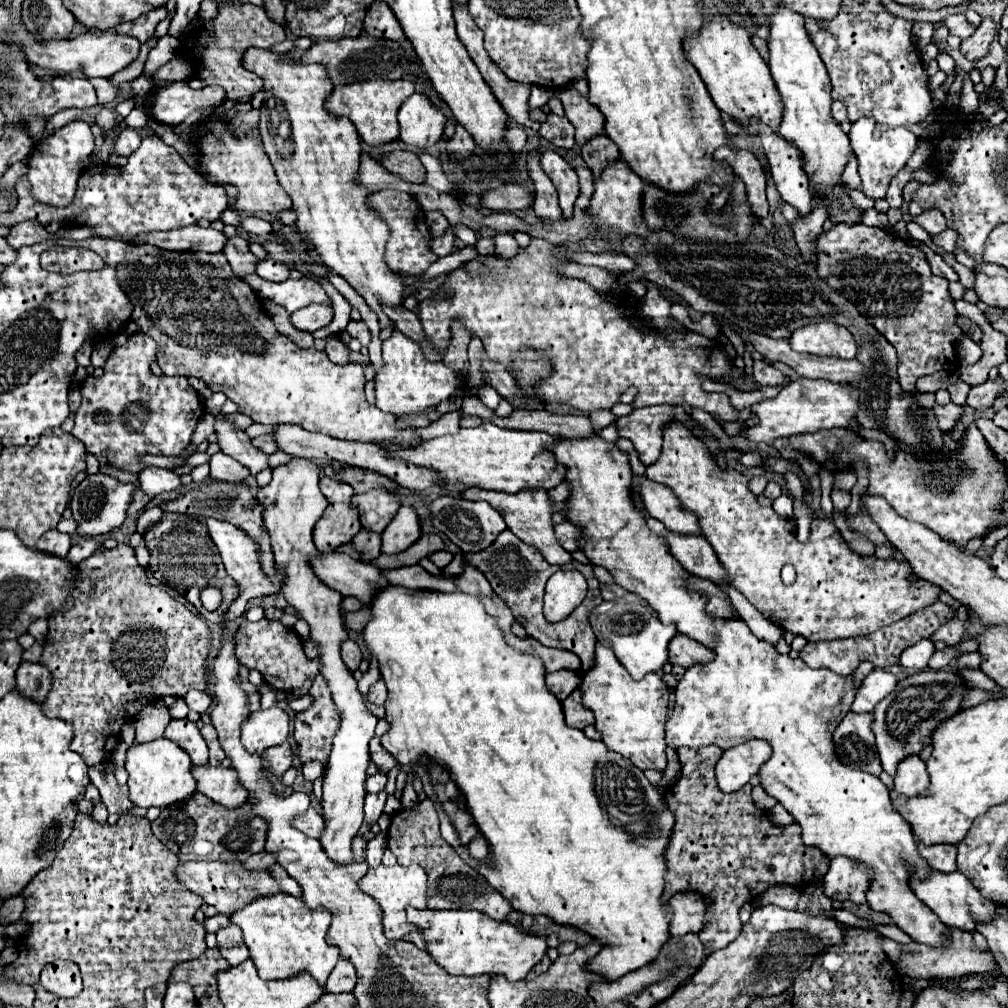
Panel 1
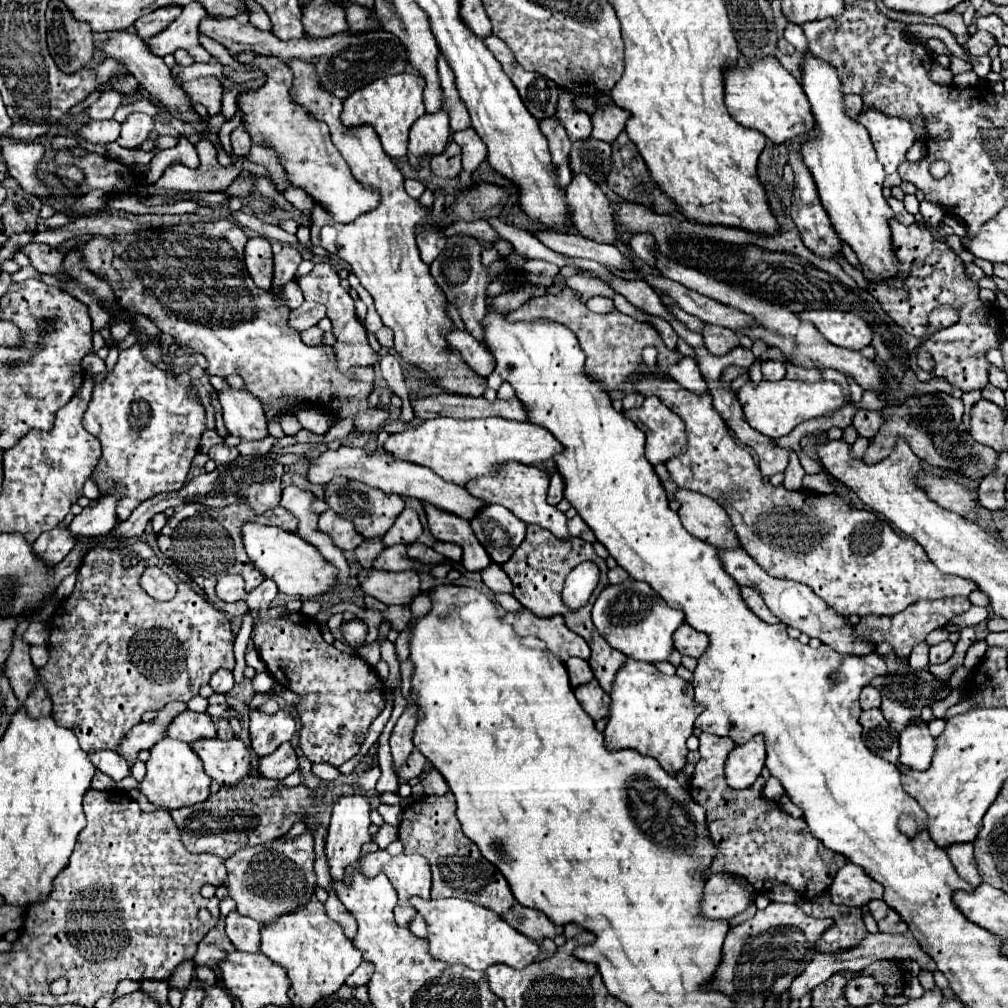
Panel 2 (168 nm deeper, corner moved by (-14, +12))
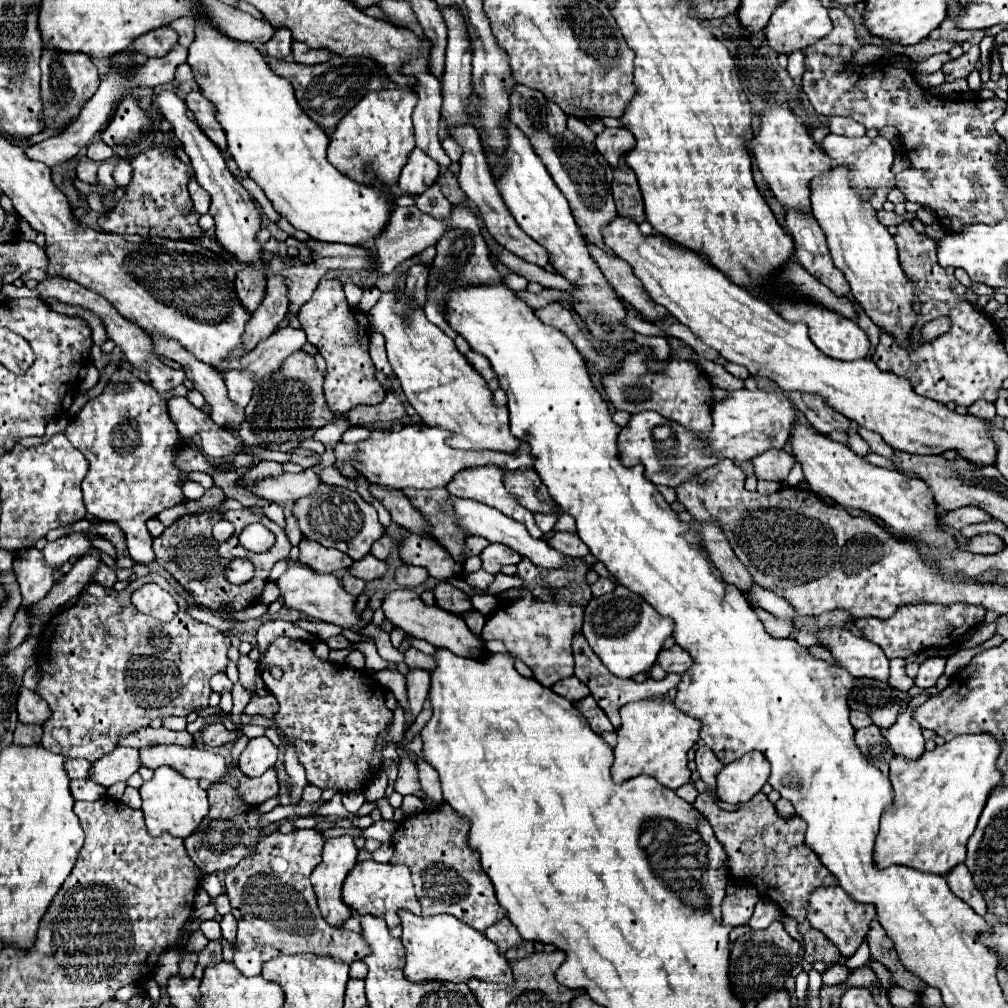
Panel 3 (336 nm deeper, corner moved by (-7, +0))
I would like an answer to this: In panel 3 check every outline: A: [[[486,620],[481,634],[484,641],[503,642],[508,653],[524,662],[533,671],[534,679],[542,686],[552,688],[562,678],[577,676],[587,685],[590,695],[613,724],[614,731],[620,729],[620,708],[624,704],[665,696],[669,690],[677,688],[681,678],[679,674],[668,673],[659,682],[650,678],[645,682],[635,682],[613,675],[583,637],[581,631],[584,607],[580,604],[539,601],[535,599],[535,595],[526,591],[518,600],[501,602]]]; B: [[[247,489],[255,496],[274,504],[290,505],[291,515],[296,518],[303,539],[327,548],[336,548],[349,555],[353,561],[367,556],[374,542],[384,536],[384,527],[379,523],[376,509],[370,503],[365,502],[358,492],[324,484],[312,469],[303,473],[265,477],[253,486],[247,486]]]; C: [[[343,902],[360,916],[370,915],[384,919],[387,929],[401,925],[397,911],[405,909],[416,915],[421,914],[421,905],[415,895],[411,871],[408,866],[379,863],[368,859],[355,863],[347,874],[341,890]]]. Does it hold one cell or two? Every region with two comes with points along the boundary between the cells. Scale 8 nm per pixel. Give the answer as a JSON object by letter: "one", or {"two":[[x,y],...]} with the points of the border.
{"A":{"two":[[580,632],[573,637],[571,643],[574,674]]},"B":{"two":[[320,481],[318,486],[308,495],[299,497],[289,504]]},"C":"one"}

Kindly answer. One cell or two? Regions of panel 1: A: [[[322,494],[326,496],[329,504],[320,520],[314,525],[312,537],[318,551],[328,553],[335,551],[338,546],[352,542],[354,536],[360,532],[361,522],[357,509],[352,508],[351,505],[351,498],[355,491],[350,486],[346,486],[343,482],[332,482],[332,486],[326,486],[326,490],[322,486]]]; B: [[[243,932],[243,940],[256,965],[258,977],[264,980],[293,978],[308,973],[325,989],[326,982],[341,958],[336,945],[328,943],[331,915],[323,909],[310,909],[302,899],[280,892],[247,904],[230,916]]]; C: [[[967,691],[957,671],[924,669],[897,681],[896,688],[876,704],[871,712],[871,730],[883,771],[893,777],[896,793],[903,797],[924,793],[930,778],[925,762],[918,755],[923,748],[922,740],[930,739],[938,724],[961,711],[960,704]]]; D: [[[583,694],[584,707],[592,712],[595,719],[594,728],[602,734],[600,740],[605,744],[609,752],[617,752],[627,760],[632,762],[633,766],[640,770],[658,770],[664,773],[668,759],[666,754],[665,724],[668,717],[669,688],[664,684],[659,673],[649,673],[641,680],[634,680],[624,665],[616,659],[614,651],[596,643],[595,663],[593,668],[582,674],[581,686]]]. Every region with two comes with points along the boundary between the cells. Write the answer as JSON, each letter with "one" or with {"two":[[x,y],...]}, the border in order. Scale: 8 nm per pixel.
{"A":"one","B":"one","C":{"two":[[917,755],[907,755],[897,765],[894,777]]},"D":"one"}

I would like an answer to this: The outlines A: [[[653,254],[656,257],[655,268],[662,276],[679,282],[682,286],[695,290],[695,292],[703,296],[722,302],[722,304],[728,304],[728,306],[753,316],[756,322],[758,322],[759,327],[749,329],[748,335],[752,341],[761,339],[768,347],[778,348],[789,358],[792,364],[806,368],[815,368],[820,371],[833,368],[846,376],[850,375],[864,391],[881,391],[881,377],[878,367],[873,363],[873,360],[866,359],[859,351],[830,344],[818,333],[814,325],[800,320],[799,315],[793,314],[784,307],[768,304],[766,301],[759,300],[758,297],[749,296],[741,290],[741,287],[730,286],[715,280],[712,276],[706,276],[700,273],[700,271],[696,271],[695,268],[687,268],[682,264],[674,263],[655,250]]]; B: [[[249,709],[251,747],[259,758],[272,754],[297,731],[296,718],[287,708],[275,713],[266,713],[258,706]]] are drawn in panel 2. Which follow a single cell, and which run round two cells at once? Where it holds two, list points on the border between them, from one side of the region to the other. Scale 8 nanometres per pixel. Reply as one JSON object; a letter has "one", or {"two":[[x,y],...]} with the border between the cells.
{"A":"one","B":"one"}

